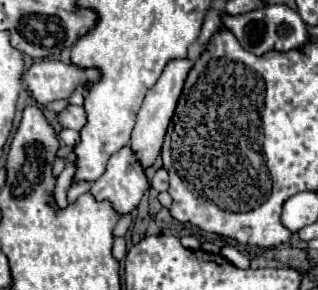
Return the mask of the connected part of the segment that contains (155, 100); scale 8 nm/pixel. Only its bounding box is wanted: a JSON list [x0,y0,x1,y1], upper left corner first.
[131,58,193,168]

